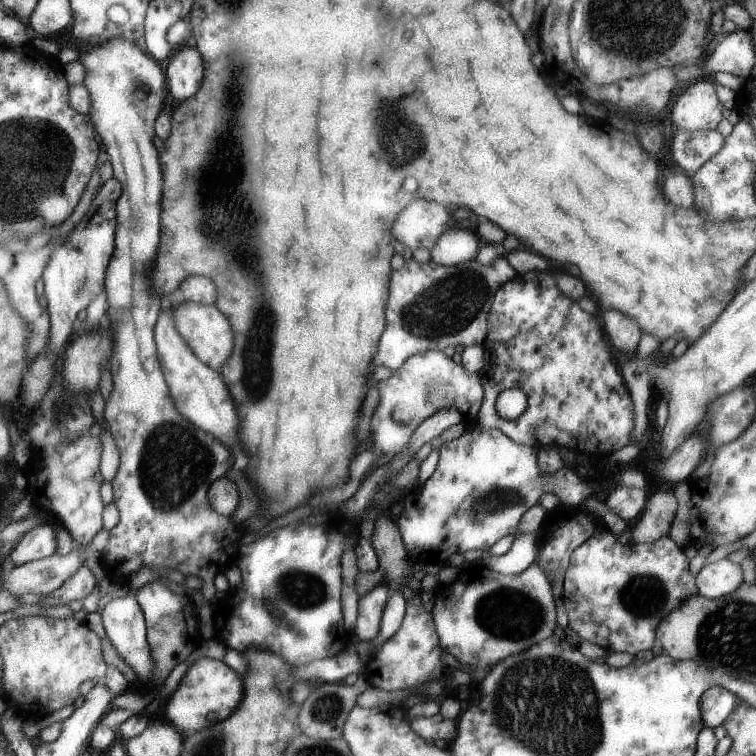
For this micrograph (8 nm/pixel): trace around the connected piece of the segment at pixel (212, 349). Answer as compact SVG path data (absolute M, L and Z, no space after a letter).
M182 299L180 301L182 302L171 307L178 332L204 364L210 365L219 372L232 350L234 334L232 334L232 328L230 328L232 325L229 323L229 319L214 303L202 304Z

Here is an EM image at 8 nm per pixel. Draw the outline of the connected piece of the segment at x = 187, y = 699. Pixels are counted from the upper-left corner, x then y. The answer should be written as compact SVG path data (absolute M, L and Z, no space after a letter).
M201 657L188 667L177 689L162 702L166 706L166 712L162 714L167 722L177 724L183 731L200 731L228 718L238 708L242 694L242 678L232 668L224 661Z

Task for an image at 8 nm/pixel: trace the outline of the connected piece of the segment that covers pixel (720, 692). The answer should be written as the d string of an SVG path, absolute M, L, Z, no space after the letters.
M720 685L710 687L701 698L701 713L705 726L713 729L721 726L730 711L736 707L738 698Z

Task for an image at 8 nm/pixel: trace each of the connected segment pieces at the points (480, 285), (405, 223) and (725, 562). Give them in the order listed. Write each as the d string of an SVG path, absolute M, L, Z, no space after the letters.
M506 256L496 259L492 266L484 266L475 259L451 267L432 260L428 264L420 264L413 258L406 262L400 260L400 267L392 272L390 280L386 326L374 368L386 366L395 371L417 352L443 351L452 344L467 347L484 343L497 291L517 275Z
M418 199L410 203L394 224L394 236L400 245L405 244L413 251L417 248L430 250L450 228L450 214L438 201Z
M727 557L704 564L697 574L697 588L709 599L717 599L734 592L744 581L742 566Z

